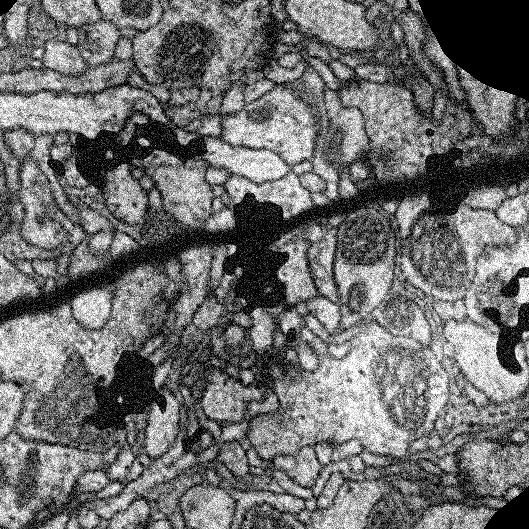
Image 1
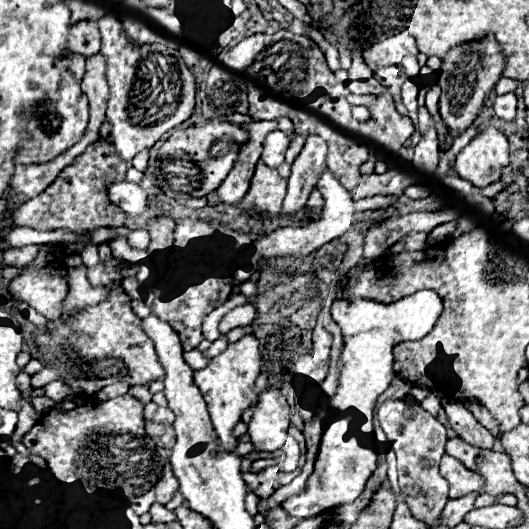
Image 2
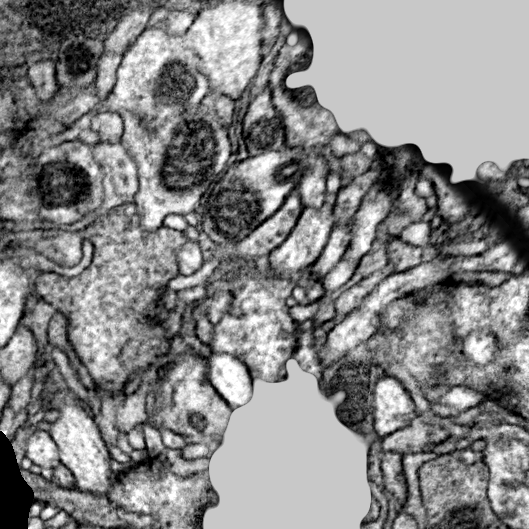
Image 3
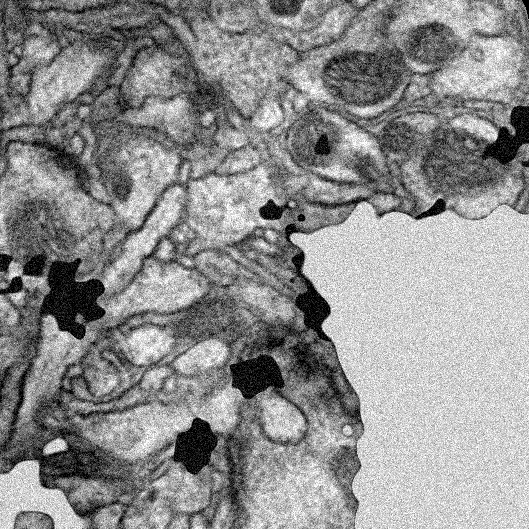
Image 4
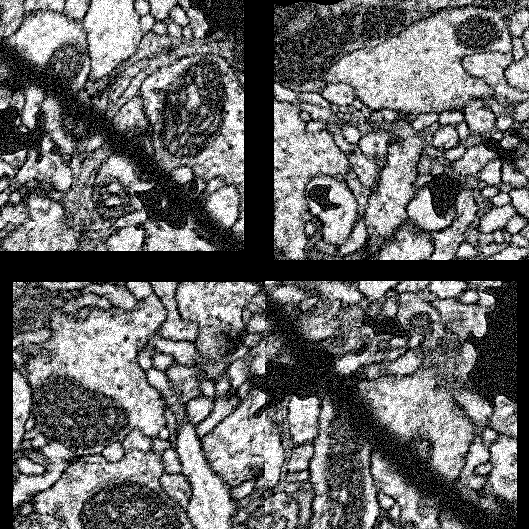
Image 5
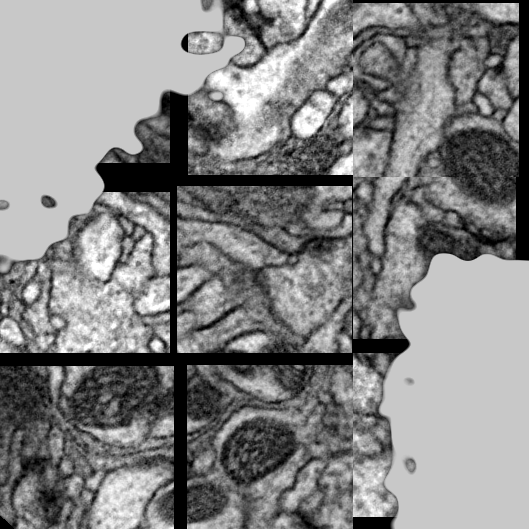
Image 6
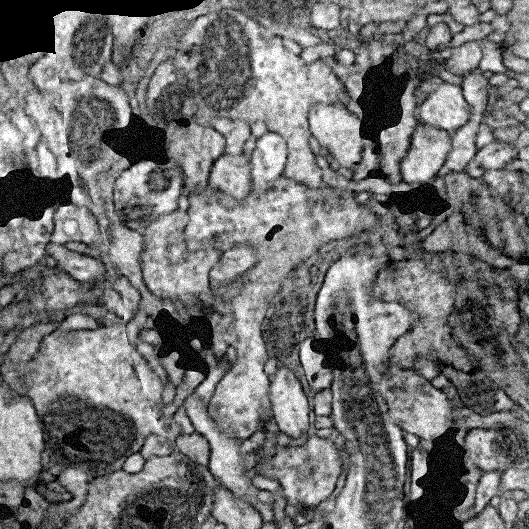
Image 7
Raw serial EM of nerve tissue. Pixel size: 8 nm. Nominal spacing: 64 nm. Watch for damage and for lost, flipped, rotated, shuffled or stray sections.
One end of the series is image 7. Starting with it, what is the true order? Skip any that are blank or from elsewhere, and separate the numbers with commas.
7, 5, 6, 2, 4, 1, 3

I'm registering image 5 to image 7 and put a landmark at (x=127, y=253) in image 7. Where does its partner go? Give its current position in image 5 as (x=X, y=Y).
(x=127, y=243)

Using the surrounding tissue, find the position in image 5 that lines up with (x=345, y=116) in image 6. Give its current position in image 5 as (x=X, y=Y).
(x=274, y=442)

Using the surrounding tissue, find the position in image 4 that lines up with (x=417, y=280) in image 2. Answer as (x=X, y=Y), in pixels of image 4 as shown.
(x=308, y=405)

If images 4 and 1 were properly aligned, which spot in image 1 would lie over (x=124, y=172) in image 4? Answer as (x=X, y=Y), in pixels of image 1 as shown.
(x=278, y=112)

